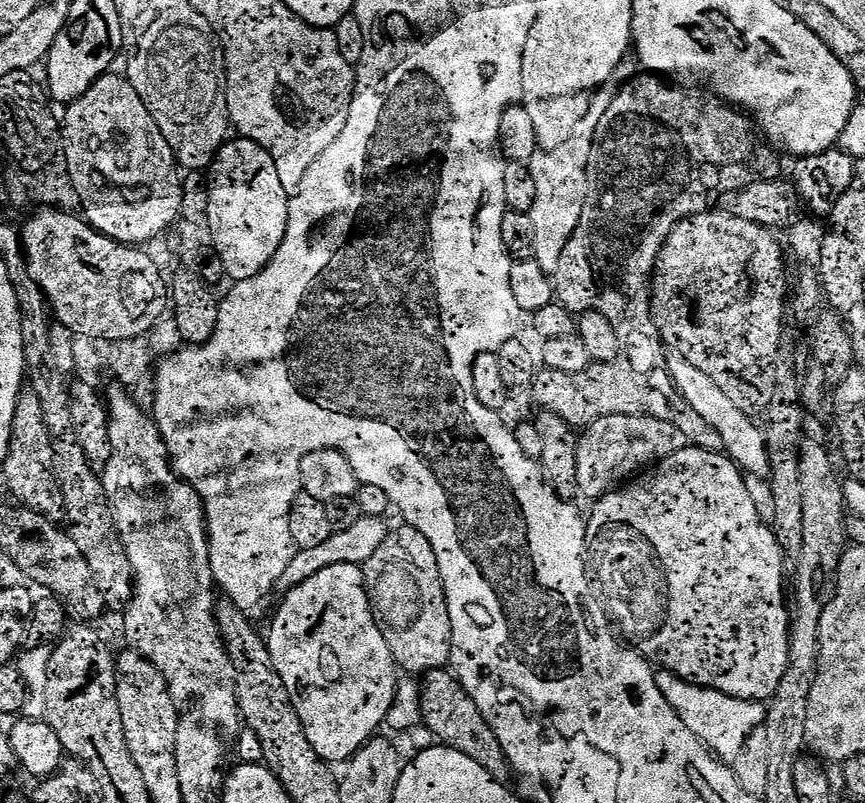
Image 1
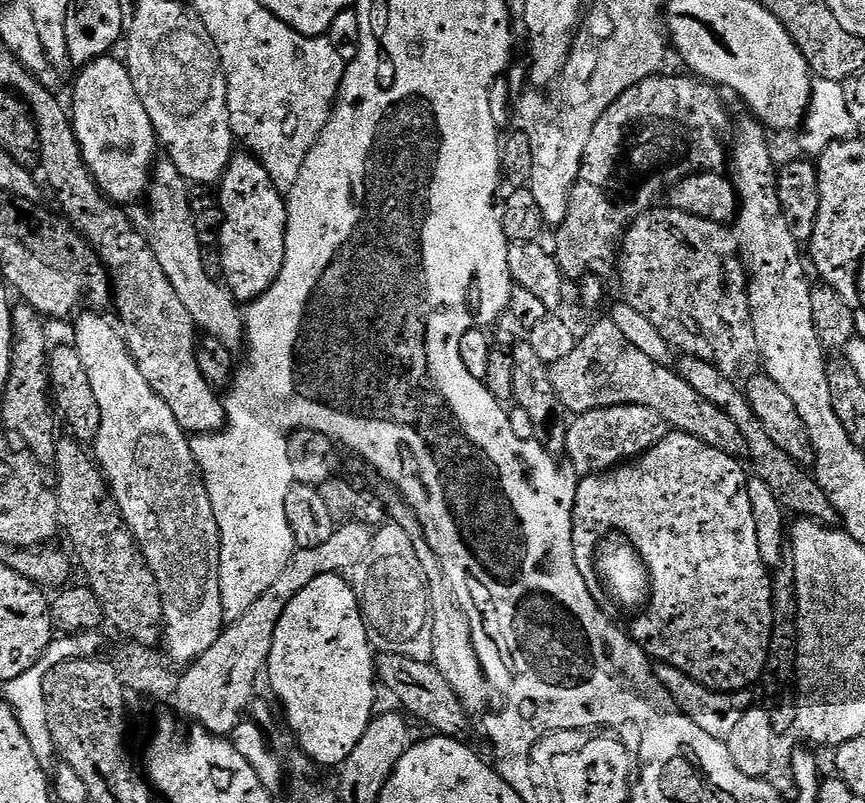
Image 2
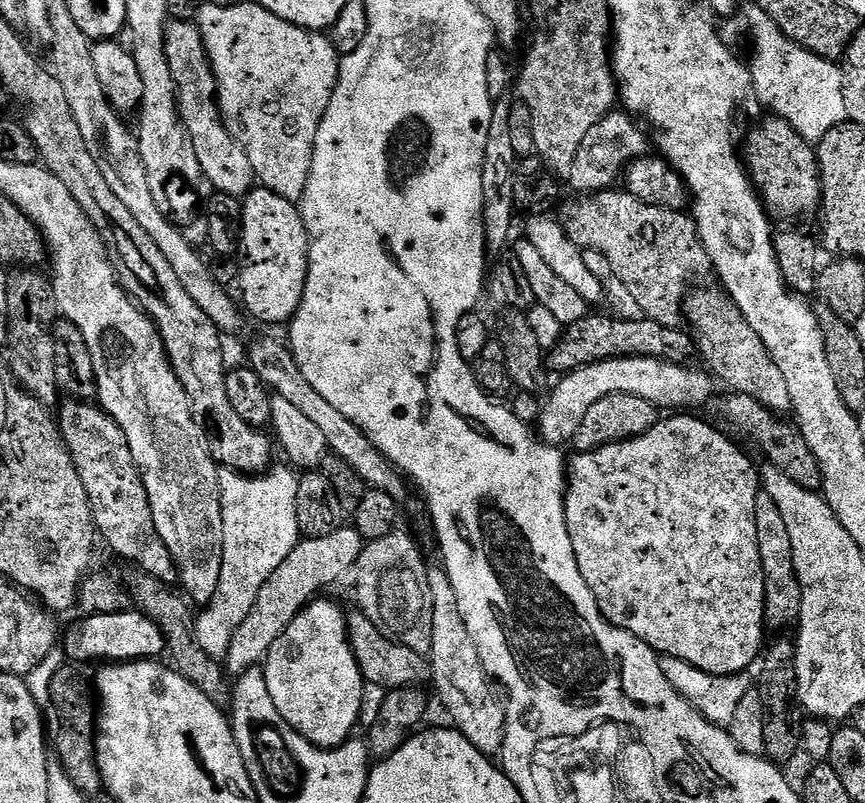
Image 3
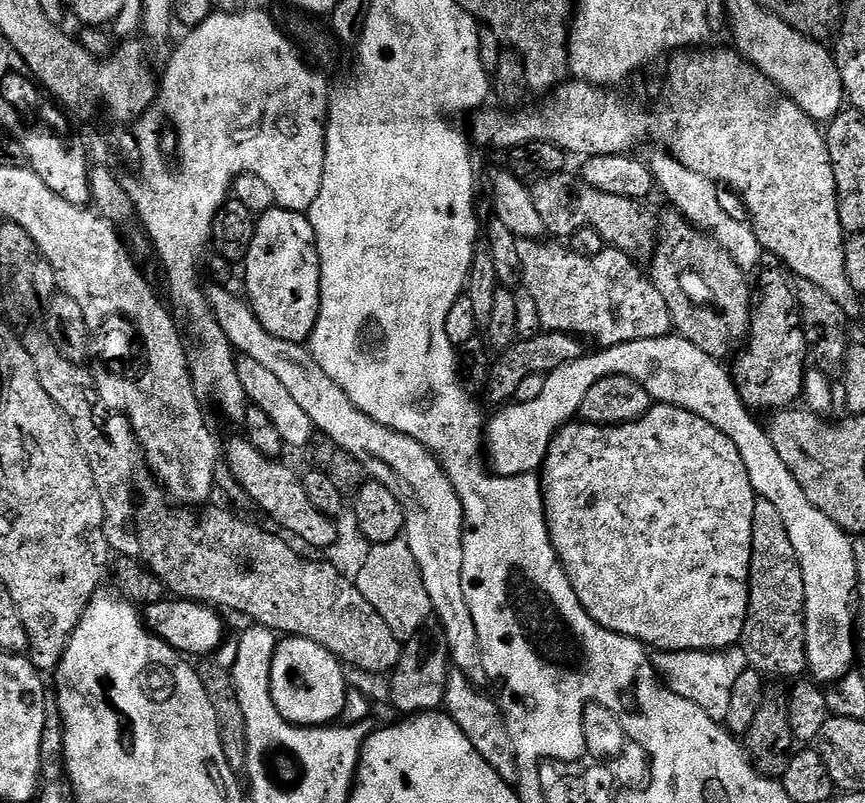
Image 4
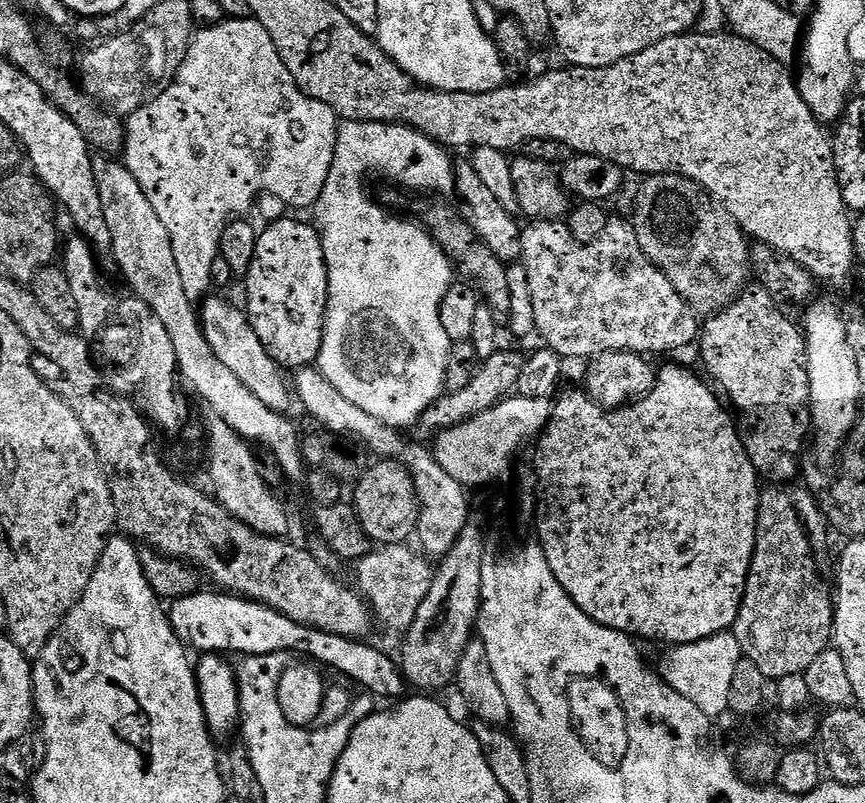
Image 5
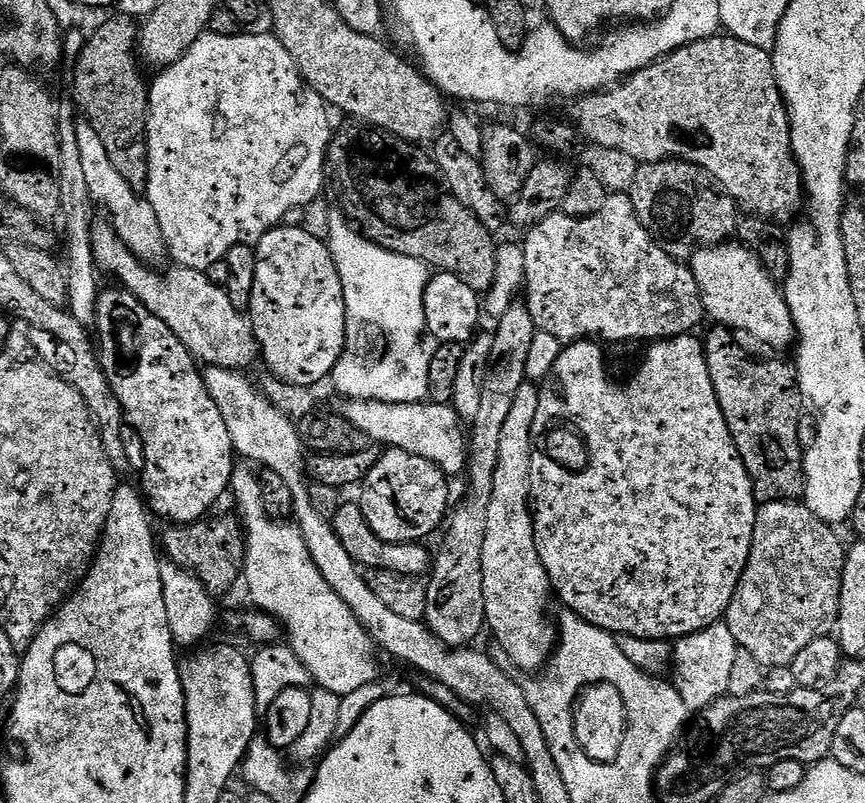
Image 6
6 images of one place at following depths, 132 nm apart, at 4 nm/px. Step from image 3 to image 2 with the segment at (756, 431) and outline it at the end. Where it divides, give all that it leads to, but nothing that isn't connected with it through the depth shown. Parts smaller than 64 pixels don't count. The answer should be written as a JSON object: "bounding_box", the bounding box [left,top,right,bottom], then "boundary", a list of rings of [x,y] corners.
{"bounding_box":[548,318,744,453],"boundary":[[[604,318],[585,336],[583,333],[576,341],[573,353],[566,354],[566,358],[558,358],[558,362],[549,367],[548,373],[554,382],[554,390],[558,390],[558,398],[562,398],[569,413],[579,414],[623,404],[646,406],[650,410],[658,410],[658,414],[662,414],[675,431],[689,432],[723,452],[739,453],[744,438],[730,414],[702,398],[702,394],[698,394],[679,371],[671,372],[669,368],[667,363],[660,364],[648,358],[627,340],[611,318]]]}

